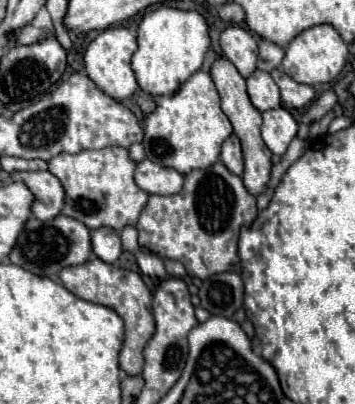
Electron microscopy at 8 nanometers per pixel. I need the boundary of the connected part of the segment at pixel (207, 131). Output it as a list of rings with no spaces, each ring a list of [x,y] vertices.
[[[198,69],[174,95],[154,97],[156,109],[144,119],[146,157],[158,165],[172,167],[186,175],[192,169],[208,169],[220,157],[224,139],[232,135],[232,125],[220,109],[220,97],[208,71]]]

